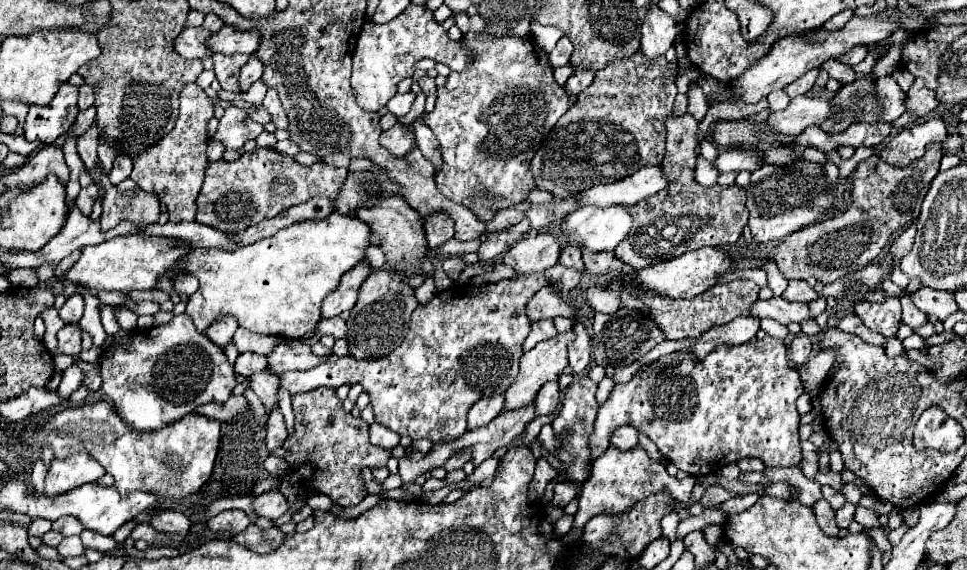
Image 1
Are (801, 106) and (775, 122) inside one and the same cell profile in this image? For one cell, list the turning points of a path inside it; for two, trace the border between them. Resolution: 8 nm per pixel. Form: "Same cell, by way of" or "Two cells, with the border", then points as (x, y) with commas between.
Same cell, by way of (787, 114)

